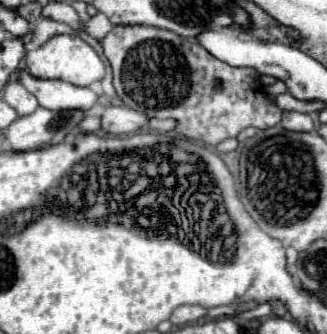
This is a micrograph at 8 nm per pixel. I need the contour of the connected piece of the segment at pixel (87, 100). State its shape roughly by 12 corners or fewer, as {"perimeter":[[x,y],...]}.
{"perimeter":[[19,71],[23,87],[51,111],[97,103],[87,87],[61,79],[37,79]]}

